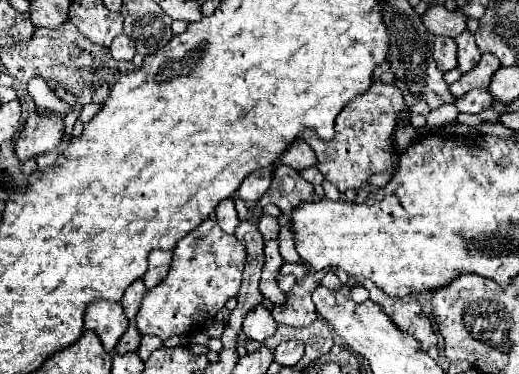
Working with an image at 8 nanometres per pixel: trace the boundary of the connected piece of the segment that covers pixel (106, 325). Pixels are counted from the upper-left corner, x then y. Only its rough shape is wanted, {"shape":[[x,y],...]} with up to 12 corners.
{"shape":[[93,301],[85,329],[111,353],[129,321],[121,303]]}

